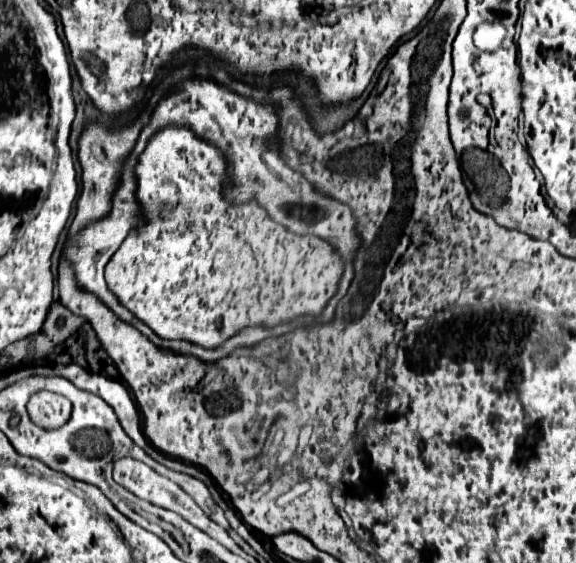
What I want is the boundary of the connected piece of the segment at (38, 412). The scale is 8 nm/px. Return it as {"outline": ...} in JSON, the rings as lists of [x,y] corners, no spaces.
{"outline":[[[36,392],[28,400],[28,414],[32,422],[48,430],[64,426],[66,418],[70,418],[70,410],[72,410],[70,400],[54,392]]]}

